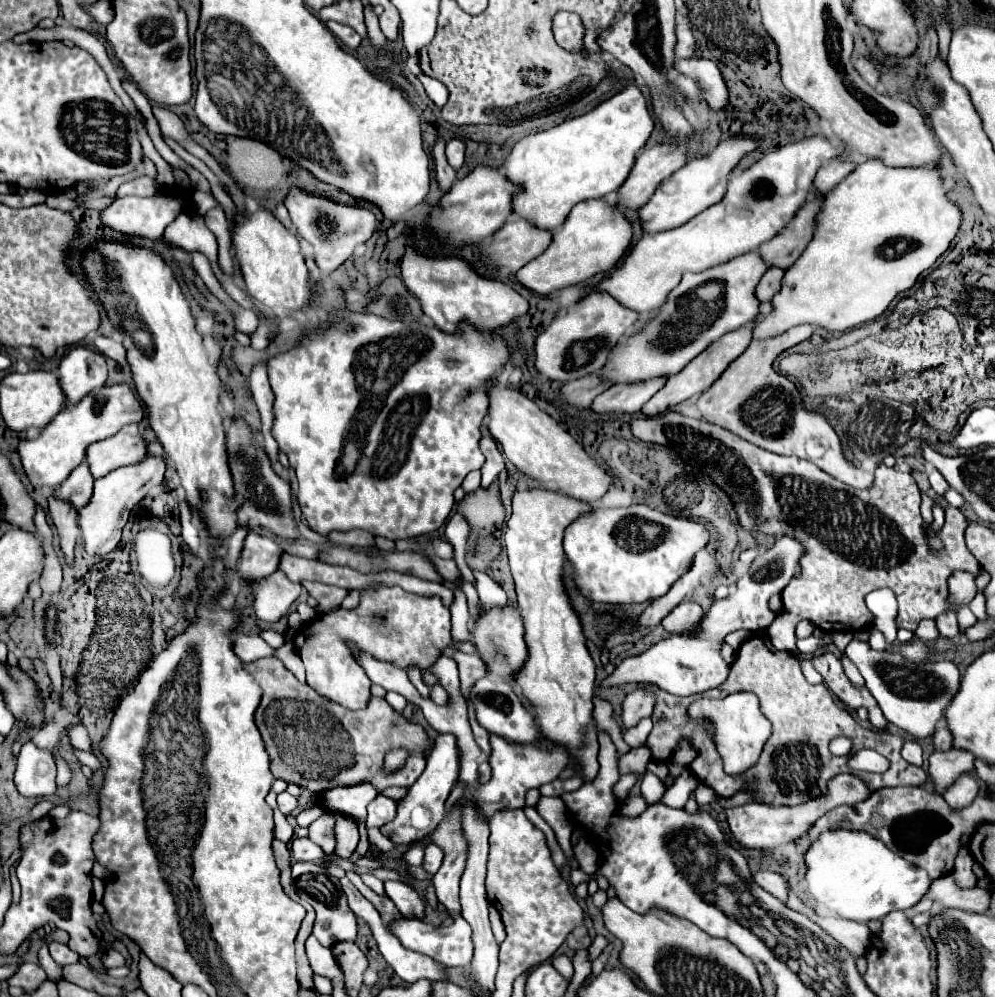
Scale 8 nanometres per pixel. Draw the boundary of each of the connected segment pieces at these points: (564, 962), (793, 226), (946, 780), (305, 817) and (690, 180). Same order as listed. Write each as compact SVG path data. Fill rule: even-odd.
M553 955L551 963L555 965L555 969L563 975L563 977L573 977L573 965L571 959L567 955Z
M821 197L807 201L799 213L785 225L783 231L775 235L775 239L763 243L759 247L759 255L767 267L781 267L787 269L805 249L813 235L815 215L821 209Z
M949 749L945 753L935 751L929 757L929 779L935 787L935 793L943 795L965 771L973 771L973 761L975 757L971 753L959 749Z
M315 806L314 808L304 811L296 816L296 821L299 826L307 828L315 819L326 813L322 807Z
M731 137L723 141L711 155L693 159L685 167L681 167L675 175L665 179L653 197L639 209L639 219L641 219L641 229L645 233L659 233L659 231L669 231L679 225L685 225L689 219L705 211L709 205L715 205L723 195L727 187L727 175L731 169L739 163L739 159L747 153L751 153L757 147L757 139L753 137Z

